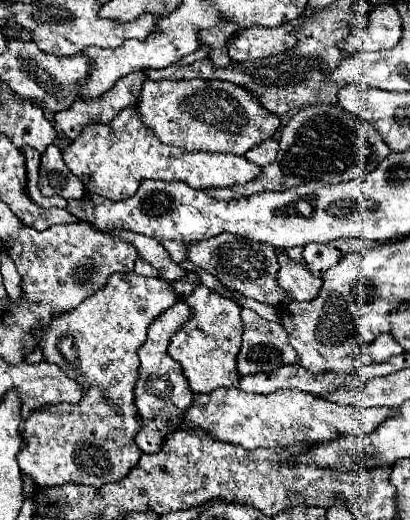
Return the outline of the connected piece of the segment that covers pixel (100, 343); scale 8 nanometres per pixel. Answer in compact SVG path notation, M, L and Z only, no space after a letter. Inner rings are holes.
M113 273L105 289L99 289L99 293L91 295L87 301L71 309L69 313L53 317L51 325L47 325L45 329L33 331L35 337L41 339L39 347L45 359L65 369L65 373L75 381L79 381L81 385L87 385L87 395L83 397L81 403L41 407L31 411L29 417L23 421L23 429L21 429L23 447L17 455L17 463L21 467L21 473L31 477L37 487L45 489L45 487L55 487L65 483L103 487L105 483L121 481L137 465L139 457L143 455L143 451L135 443L135 435L141 429L141 417L137 415L133 403L133 389L139 377L137 351L147 339L147 327L155 321L157 315L167 311L175 301L177 295L169 287L169 283L159 277L153 279L153 277L141 277L137 273ZM65 337L73 339L73 349L75 349L73 363L67 361L59 349L59 341Z

